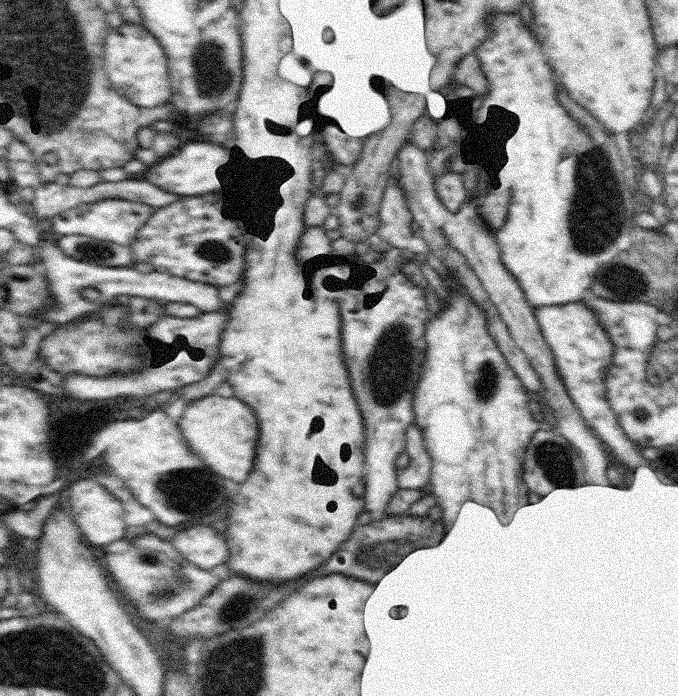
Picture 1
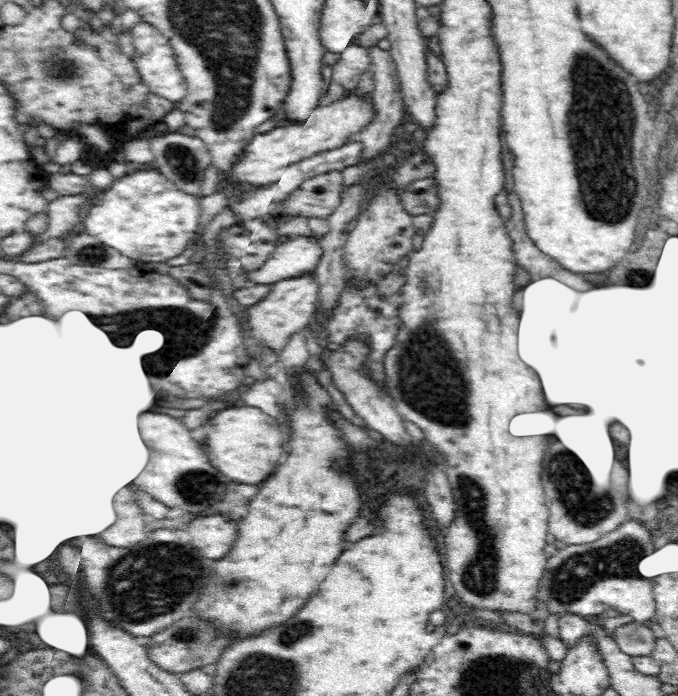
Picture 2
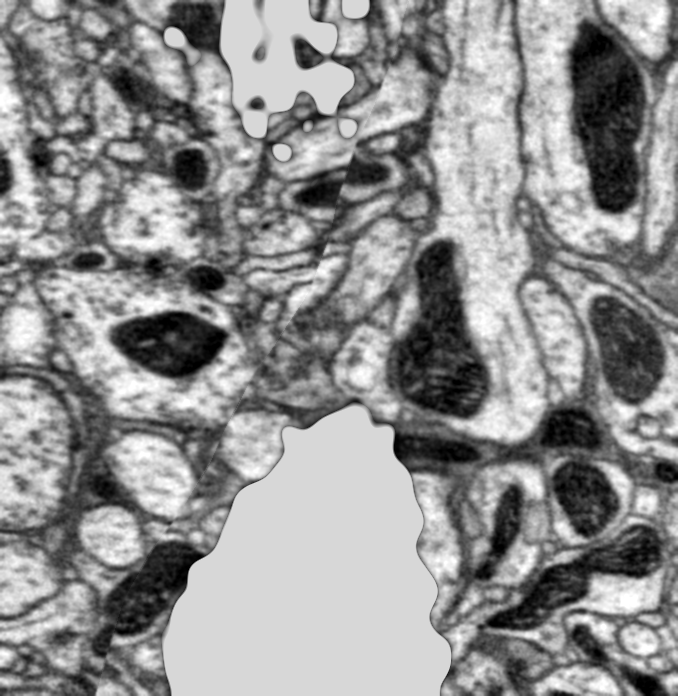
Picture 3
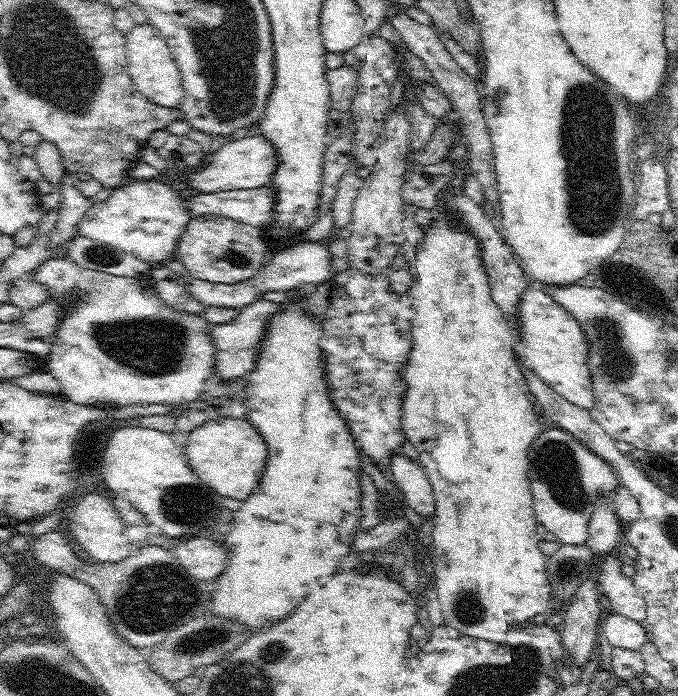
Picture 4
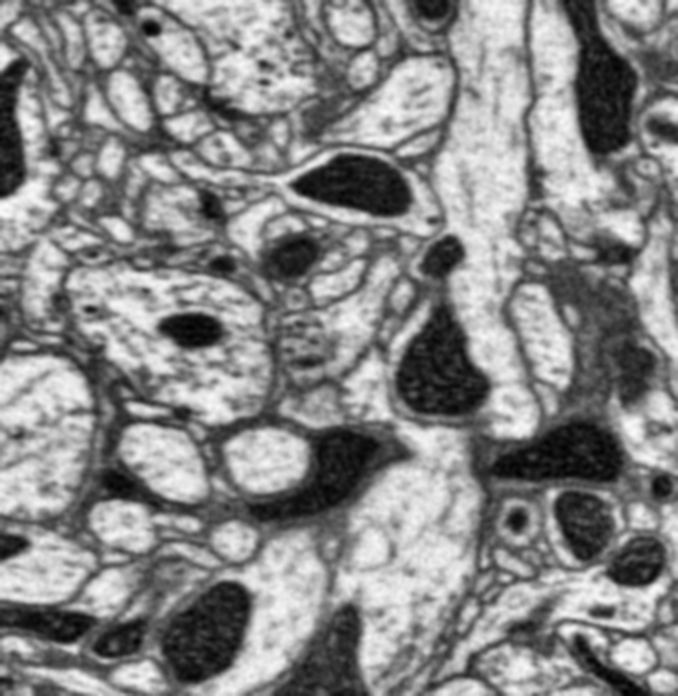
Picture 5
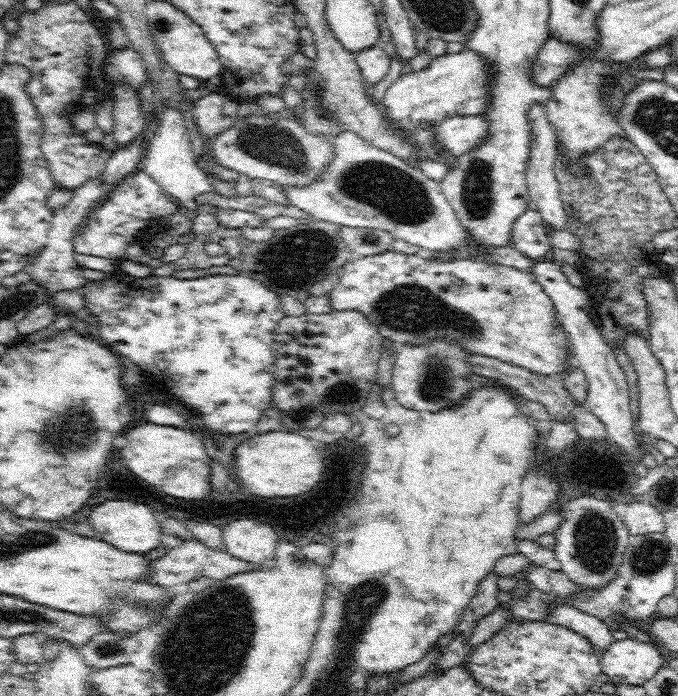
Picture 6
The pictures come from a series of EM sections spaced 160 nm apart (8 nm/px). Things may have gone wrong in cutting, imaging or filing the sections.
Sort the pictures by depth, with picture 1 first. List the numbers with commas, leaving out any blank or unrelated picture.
1, 4, 2, 3, 5, 6

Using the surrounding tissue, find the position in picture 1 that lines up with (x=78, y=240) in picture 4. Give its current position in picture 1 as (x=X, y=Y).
(x=67, y=236)

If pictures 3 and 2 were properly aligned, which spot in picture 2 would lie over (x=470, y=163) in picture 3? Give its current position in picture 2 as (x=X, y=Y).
(x=468, y=167)

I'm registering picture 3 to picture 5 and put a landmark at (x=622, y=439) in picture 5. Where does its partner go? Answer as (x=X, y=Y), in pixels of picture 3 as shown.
(x=628, y=427)

